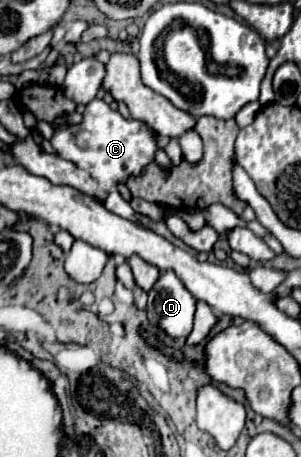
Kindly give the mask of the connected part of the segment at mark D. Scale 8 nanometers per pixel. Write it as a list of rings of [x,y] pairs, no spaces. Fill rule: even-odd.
[[[165,271],[149,291],[149,323],[159,325],[173,339],[187,337],[193,325],[195,303],[195,297],[185,289],[179,277],[173,271]]]

